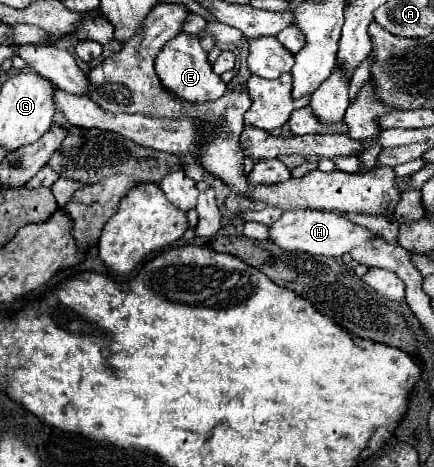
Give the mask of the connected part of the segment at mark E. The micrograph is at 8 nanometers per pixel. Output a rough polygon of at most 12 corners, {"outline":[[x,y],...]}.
{"outline":[[179,32],[155,58],[167,90],[189,102],[217,100],[227,84],[201,40]]}

